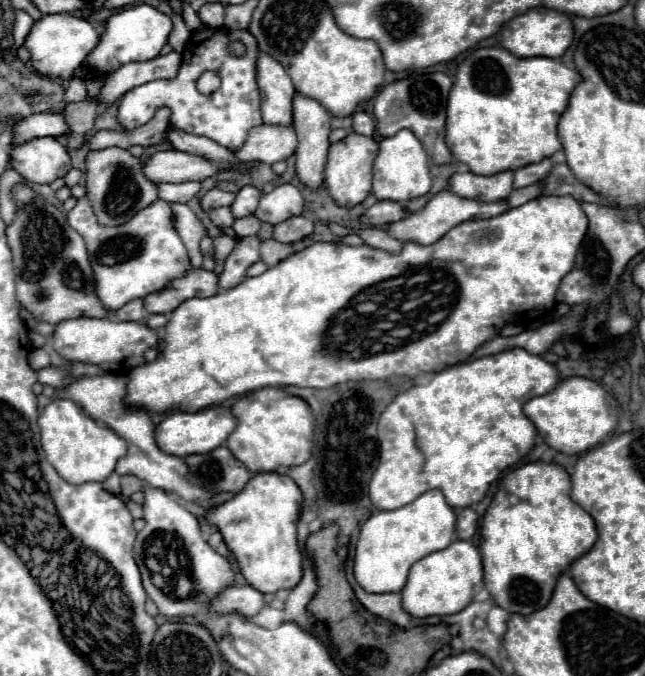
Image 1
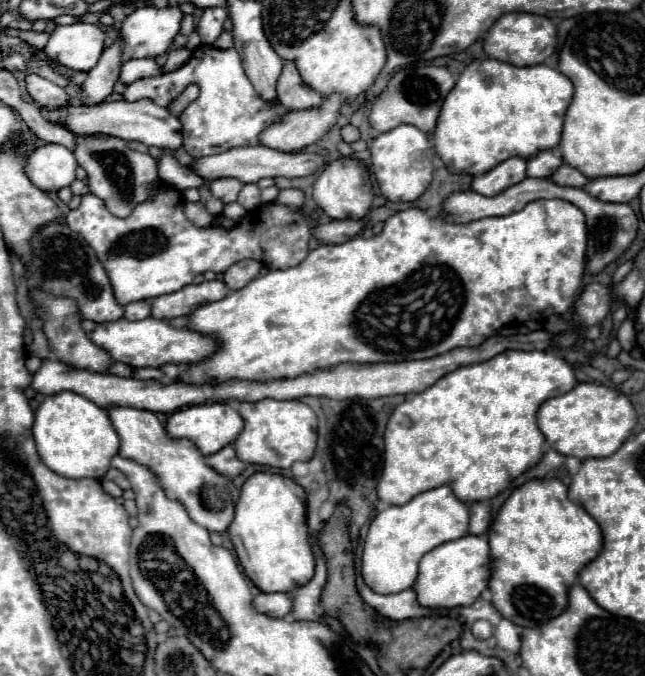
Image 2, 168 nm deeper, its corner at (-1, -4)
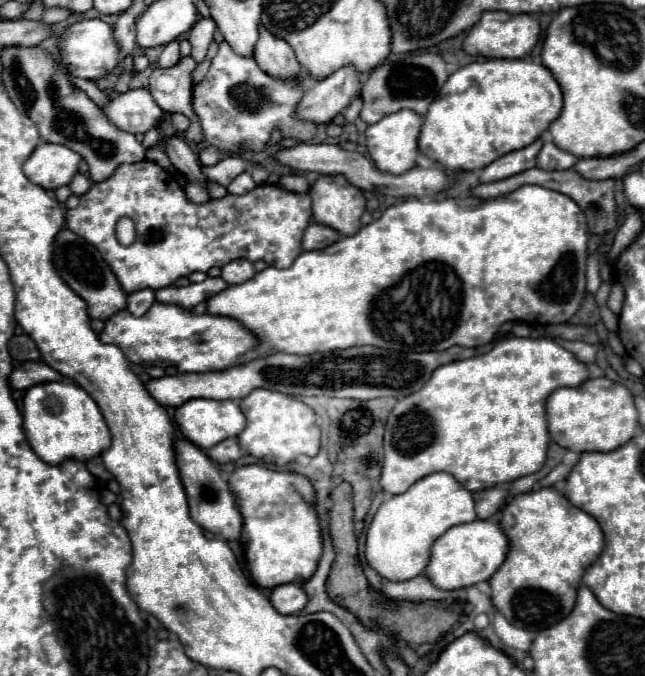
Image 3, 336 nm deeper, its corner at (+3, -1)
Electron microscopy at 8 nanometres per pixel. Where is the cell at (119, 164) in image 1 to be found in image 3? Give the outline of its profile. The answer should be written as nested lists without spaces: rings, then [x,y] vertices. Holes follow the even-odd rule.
[[[5,47],[5,49],[1,49],[1,63],[3,63],[1,83],[7,89],[7,95],[11,97],[15,107],[19,109],[19,99],[21,99],[21,105],[25,107],[29,119],[35,121],[35,125],[37,125],[37,129],[45,141],[61,143],[61,145],[67,145],[69,149],[77,151],[87,161],[89,179],[93,183],[101,183],[101,181],[109,179],[119,165],[145,159],[145,149],[137,141],[137,137],[117,129],[115,125],[111,125],[109,119],[103,115],[101,107],[97,107],[81,89],[73,87],[69,83],[67,73],[63,69],[59,69],[59,65],[55,61],[51,61],[43,49],[39,49],[39,47]]]

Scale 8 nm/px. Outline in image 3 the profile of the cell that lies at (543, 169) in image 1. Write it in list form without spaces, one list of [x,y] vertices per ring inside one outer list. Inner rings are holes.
[[[545,143],[537,155],[537,167],[545,171],[555,171],[555,169],[571,169],[575,165],[577,157],[559,149],[553,143]]]

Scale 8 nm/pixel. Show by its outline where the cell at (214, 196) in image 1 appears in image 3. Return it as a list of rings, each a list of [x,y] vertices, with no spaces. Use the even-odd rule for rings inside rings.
[[[231,155],[231,157],[221,159],[221,161],[219,161],[217,165],[213,165],[213,167],[203,167],[203,173],[207,175],[209,181],[227,187],[227,185],[229,185],[239,173],[243,173],[245,169],[247,169],[245,159],[239,157],[239,155]]]

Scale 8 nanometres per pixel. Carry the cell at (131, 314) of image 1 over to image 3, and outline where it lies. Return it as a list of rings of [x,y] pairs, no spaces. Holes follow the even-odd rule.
[[[141,289],[127,295],[127,311],[137,317],[145,315],[153,303],[155,303],[155,293],[151,289]]]

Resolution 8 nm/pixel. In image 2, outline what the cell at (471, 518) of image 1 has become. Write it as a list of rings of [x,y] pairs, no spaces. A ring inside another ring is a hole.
[[[469,502],[469,534],[483,534],[491,522],[491,506],[487,502]]]

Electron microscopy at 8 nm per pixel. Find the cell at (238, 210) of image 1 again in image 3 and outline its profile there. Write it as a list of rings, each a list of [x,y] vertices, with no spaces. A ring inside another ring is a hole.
[[[243,171],[241,175],[237,175],[237,177],[229,183],[227,191],[229,191],[231,195],[245,195],[245,193],[253,191],[255,187],[257,187],[257,185],[255,185],[255,181],[251,179],[251,175],[249,175],[247,171]]]

